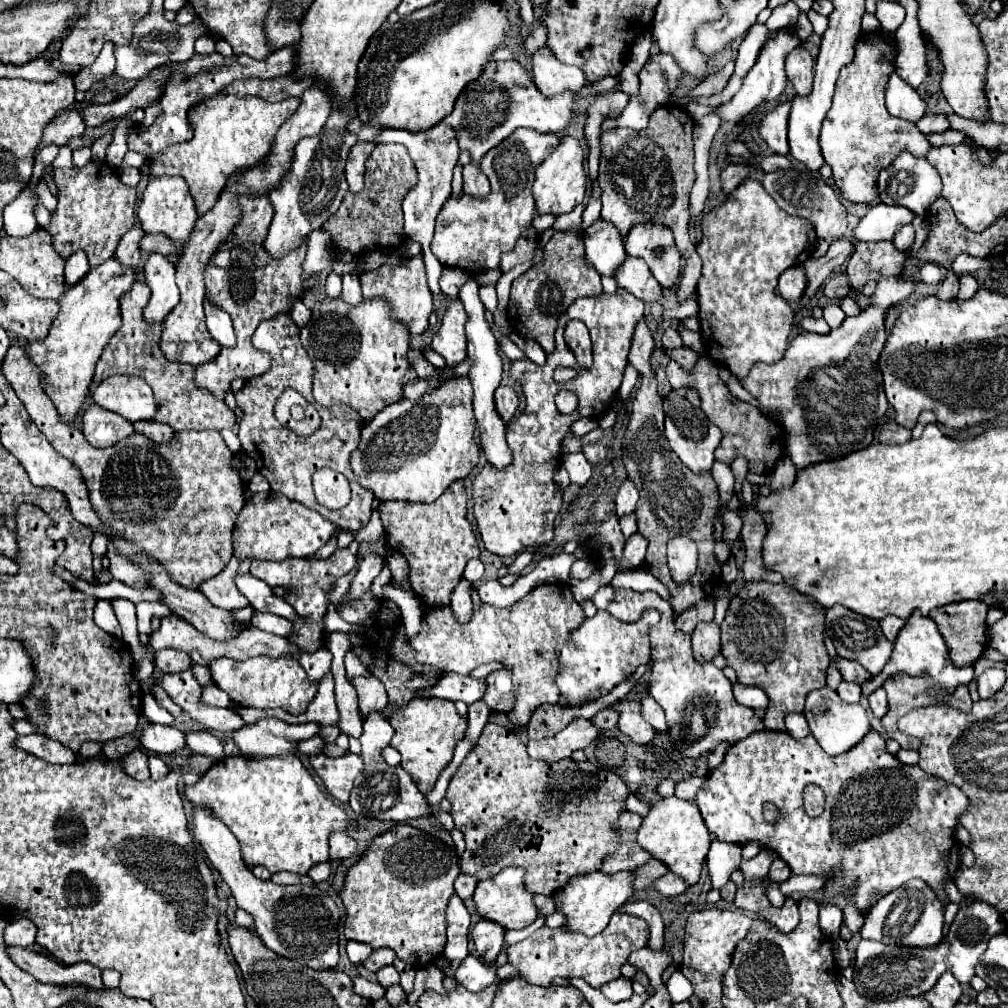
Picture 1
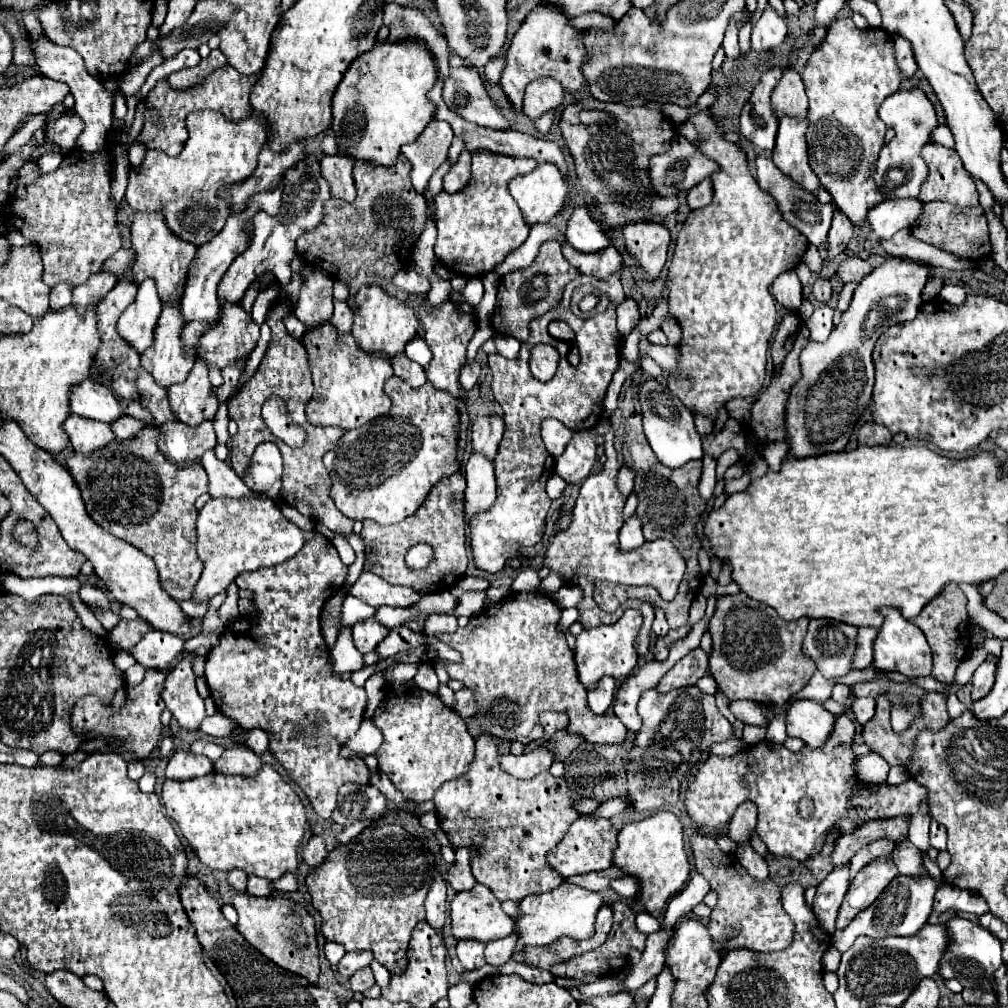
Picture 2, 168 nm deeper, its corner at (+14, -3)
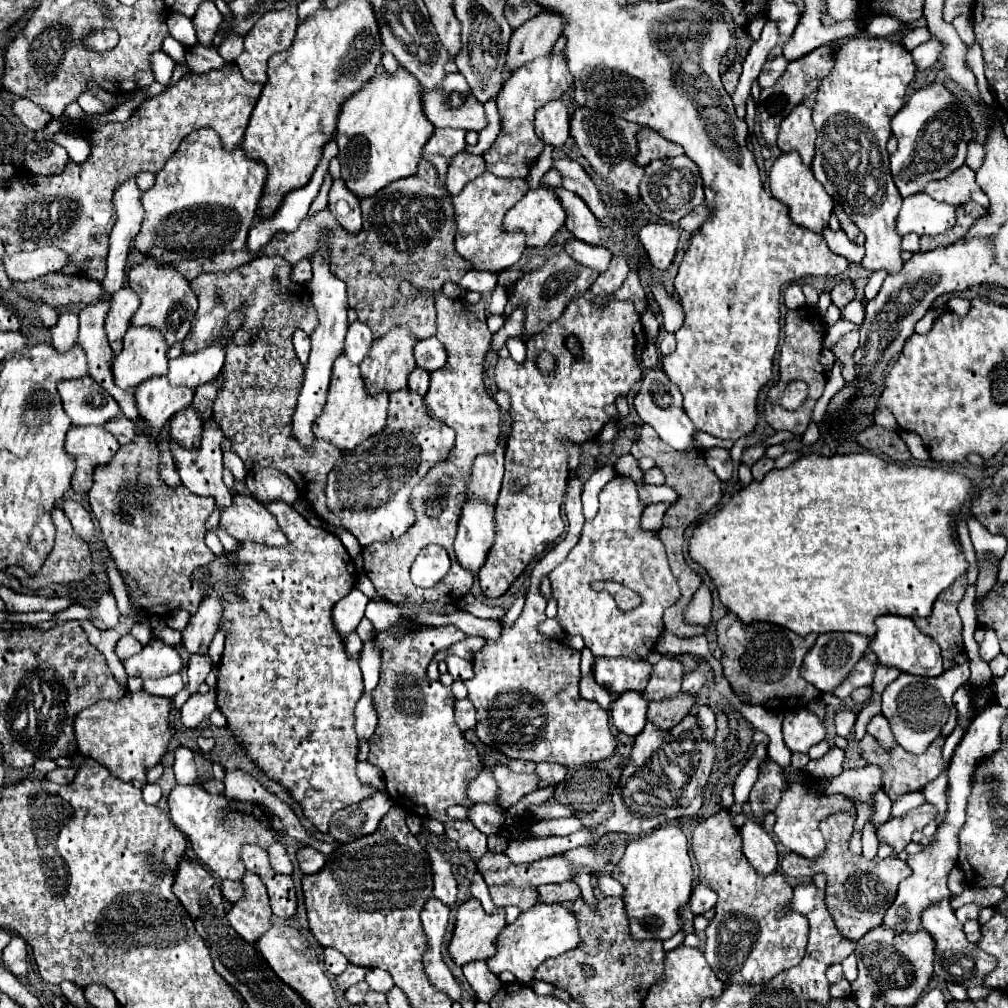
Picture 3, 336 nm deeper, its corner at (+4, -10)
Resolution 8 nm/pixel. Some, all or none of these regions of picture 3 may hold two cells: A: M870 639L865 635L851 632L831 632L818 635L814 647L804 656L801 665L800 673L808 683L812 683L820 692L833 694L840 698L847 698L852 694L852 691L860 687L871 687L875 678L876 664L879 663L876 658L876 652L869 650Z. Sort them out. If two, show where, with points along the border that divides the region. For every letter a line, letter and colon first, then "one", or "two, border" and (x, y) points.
A: two, border (868, 649), (849, 671), (834, 692)

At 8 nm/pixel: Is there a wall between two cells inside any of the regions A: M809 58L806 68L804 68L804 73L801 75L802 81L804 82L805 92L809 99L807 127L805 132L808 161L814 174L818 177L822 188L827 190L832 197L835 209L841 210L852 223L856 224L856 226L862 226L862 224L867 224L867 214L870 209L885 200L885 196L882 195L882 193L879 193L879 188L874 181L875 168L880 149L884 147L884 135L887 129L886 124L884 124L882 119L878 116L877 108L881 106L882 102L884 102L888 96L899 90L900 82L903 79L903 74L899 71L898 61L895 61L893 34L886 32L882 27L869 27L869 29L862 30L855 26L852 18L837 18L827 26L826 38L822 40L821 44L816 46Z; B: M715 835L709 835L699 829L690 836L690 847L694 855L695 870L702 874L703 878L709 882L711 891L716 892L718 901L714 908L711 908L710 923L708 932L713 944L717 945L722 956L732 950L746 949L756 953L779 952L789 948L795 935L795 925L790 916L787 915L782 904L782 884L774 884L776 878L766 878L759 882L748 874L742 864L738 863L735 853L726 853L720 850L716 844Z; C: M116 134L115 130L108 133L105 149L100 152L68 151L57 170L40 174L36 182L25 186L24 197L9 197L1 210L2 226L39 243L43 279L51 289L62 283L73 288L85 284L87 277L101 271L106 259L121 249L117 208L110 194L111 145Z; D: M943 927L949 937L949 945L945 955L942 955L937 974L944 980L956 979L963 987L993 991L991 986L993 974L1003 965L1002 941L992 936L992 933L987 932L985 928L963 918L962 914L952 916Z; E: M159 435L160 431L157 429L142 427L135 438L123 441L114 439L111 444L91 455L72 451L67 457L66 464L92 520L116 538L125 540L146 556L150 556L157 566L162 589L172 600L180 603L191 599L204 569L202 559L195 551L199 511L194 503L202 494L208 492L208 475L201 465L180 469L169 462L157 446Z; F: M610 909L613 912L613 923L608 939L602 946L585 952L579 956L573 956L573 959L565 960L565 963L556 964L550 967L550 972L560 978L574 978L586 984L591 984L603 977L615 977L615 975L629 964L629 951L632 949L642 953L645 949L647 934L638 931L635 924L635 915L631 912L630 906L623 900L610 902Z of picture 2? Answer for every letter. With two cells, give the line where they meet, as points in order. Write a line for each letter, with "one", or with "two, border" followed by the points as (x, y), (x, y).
A: one
B: one
C: one
D: one
E: one
F: one

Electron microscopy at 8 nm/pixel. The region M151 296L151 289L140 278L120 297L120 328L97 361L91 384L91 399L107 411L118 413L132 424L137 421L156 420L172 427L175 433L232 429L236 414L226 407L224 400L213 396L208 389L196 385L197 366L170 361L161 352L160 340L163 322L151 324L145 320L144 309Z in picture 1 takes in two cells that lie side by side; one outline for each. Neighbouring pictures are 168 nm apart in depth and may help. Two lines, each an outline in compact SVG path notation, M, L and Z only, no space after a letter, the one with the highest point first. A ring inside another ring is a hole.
M140 278L120 297L122 325L110 338L100 360L97 361L91 388L95 388L112 375L138 376L153 389L158 405L155 420L172 427L175 433L187 430L231 430L236 425L235 411L228 409L225 401L213 396L208 389L196 385L194 377L197 366L170 361L164 356L164 352L161 352L160 340L164 324L163 322L151 324L144 317L144 309L150 296L149 285Z
M112 375L90 392L96 405L118 413L132 424L155 420L158 405L152 387L138 376Z

